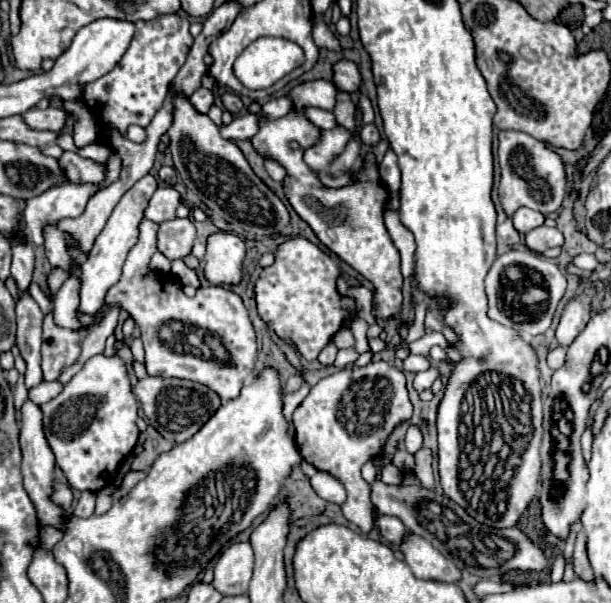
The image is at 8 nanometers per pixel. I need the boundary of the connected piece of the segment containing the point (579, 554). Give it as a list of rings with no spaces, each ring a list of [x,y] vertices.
[[[578,532],[576,536],[576,546],[574,546],[574,554],[572,554],[572,566],[576,572],[576,578],[586,580],[586,582],[594,582],[594,572],[588,564],[588,556],[586,556],[586,534]]]

